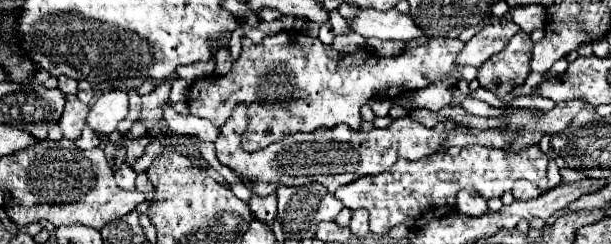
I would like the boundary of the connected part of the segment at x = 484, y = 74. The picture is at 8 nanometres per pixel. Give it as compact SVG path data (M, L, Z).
M519 30L499 54L493 54L479 68L479 84L491 90L497 98L505 98L513 88L525 84L531 72L531 52L533 42L529 34Z

